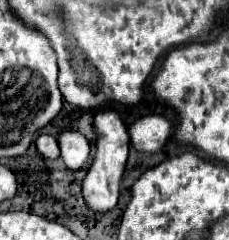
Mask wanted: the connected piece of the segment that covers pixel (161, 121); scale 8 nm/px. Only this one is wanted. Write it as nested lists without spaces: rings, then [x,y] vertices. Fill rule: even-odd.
[[[146,115],[134,121],[129,126],[128,132],[132,147],[140,153],[152,155],[162,151],[166,143],[172,139],[174,123],[164,115]]]

